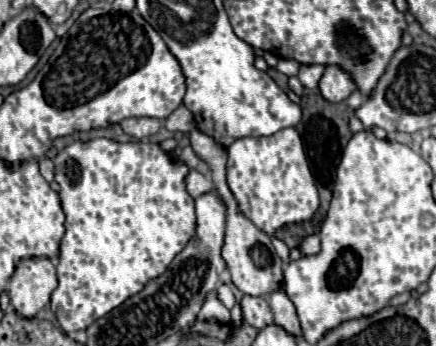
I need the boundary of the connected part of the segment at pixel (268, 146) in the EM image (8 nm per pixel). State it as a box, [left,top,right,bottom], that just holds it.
[227,127,319,235]

